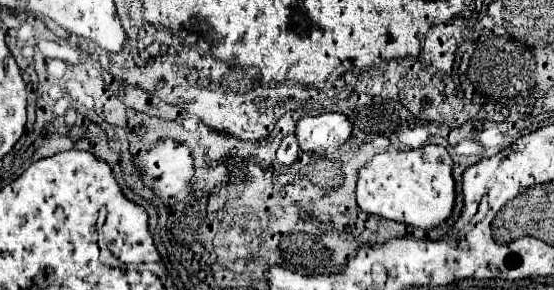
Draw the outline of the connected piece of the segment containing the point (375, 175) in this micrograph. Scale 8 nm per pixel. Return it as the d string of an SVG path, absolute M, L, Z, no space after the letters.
M424 145L420 149L376 153L358 171L356 203L362 211L420 229L430 229L448 219L454 207L452 159L440 145Z

